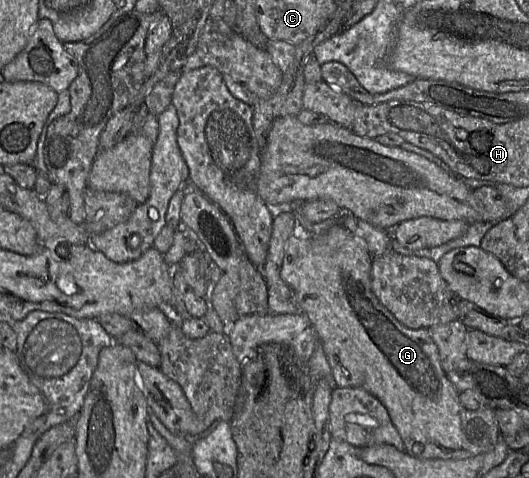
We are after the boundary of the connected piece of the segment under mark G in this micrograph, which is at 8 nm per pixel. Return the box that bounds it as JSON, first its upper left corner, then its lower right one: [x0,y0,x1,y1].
[280,224,500,460]

